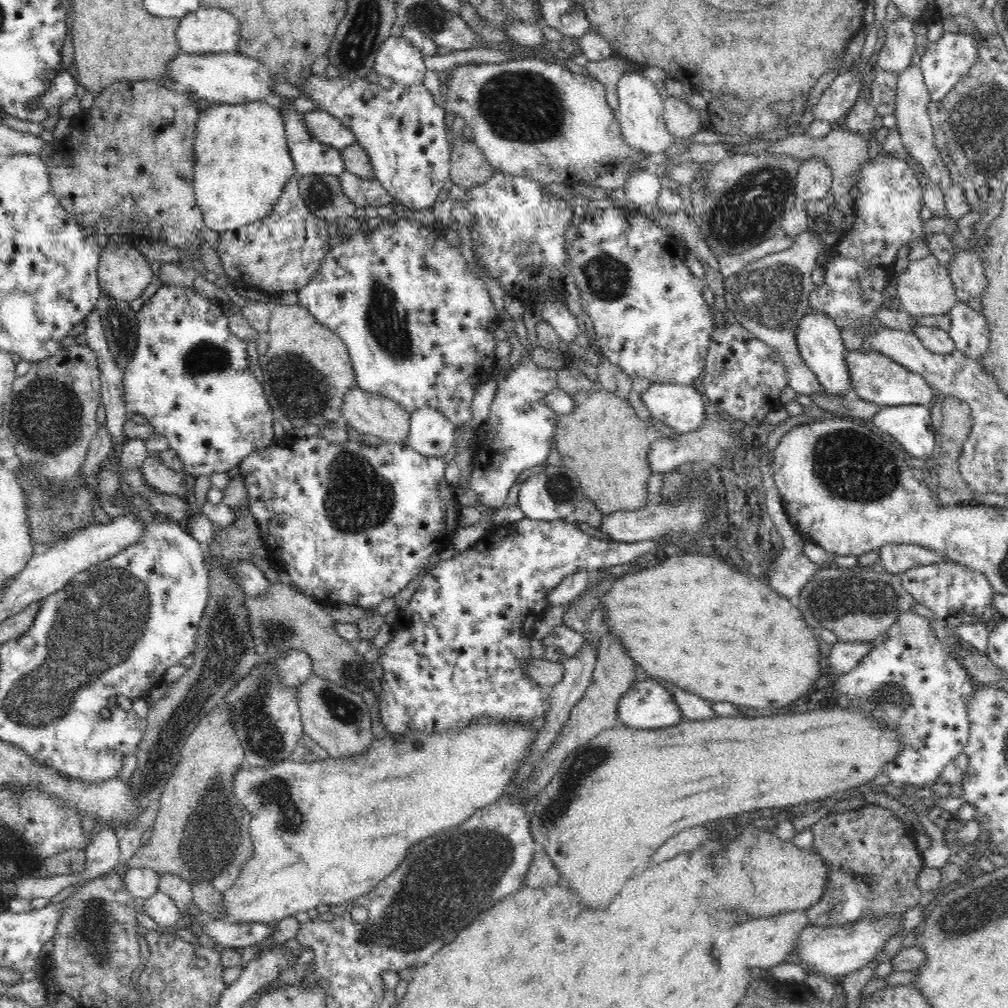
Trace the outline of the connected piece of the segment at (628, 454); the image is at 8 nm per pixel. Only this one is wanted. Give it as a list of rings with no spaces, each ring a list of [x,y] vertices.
[[[580,390],[573,397],[574,410],[556,418],[553,440],[562,464],[572,469],[581,481],[583,496],[608,517],[612,512],[638,510],[649,503],[648,478],[652,474],[648,451],[653,434],[628,400],[613,392]]]

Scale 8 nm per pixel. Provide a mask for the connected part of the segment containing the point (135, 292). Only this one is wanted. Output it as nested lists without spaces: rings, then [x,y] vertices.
[[[126,244],[107,245],[102,250],[97,274],[101,292],[109,294],[112,298],[125,301],[140,297],[146,286],[152,282],[150,266],[153,265],[150,262],[148,264],[146,257],[136,248],[130,248]]]

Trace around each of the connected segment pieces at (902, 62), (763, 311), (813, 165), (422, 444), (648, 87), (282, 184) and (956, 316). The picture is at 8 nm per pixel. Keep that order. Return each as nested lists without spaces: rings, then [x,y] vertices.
[[[898,16],[898,20],[887,22],[886,42],[878,54],[878,68],[899,75],[915,64],[918,53],[915,49],[914,20]]]
[[[837,227],[833,233],[822,233],[820,238],[816,239],[806,230],[796,236],[793,245],[786,250],[763,256],[724,280],[727,308],[733,312],[744,329],[775,350],[786,367],[788,386],[798,395],[810,396],[819,392],[828,394],[800,357],[796,345],[796,330],[804,314],[808,312],[809,296],[815,287],[810,275],[817,265],[816,258],[824,252],[821,245],[829,246],[827,252],[832,250],[842,233],[843,228]]]
[[[820,157],[805,159],[798,169],[796,197],[802,202],[824,199],[833,182],[833,173]]]
[[[420,408],[411,413],[406,443],[426,458],[444,457],[454,445],[456,427],[433,408]]]
[[[637,71],[625,73],[616,86],[619,106],[616,116],[620,124],[623,139],[631,150],[642,151],[646,156],[664,152],[675,142],[676,136],[670,134],[663,118],[664,92],[652,80],[644,78]]]
[[[257,101],[238,105],[215,104],[207,110],[201,110],[194,141],[195,199],[201,208],[205,226],[219,233],[235,231],[240,226],[266,218],[274,210],[288,182],[297,176],[287,143],[284,117],[274,101]]]
[[[957,301],[949,310],[951,327],[947,333],[951,336],[955,349],[970,358],[982,358],[990,344],[990,327],[982,312],[968,306],[968,303]]]

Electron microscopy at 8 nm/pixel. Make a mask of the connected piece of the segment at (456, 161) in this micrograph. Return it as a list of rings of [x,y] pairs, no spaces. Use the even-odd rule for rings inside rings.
[[[454,135],[451,144],[451,167],[449,180],[464,190],[484,184],[492,178],[491,166],[480,147],[462,135]]]

